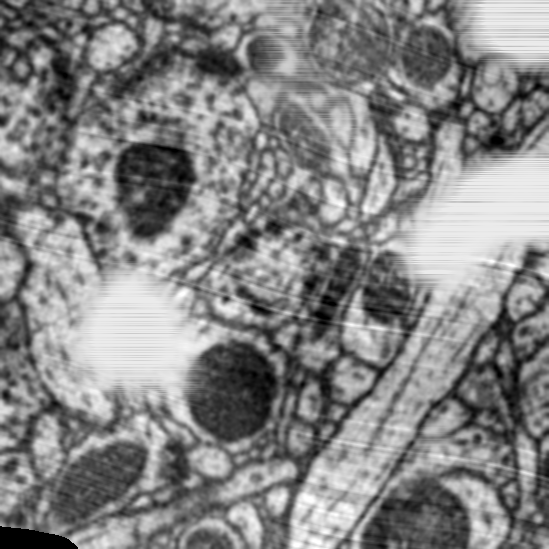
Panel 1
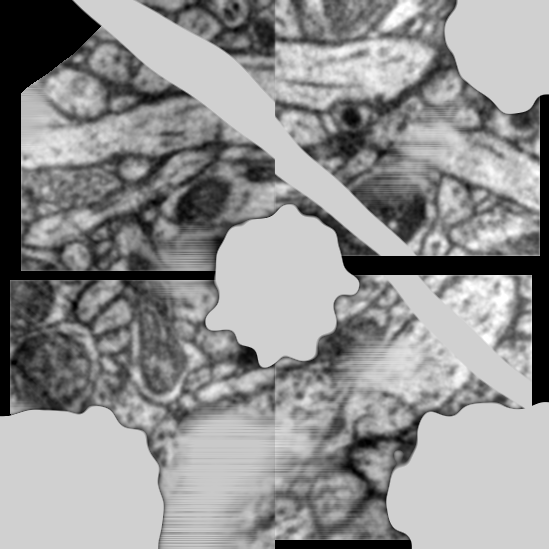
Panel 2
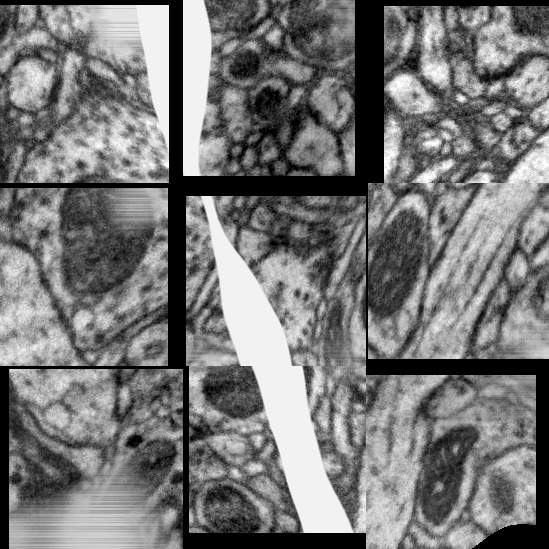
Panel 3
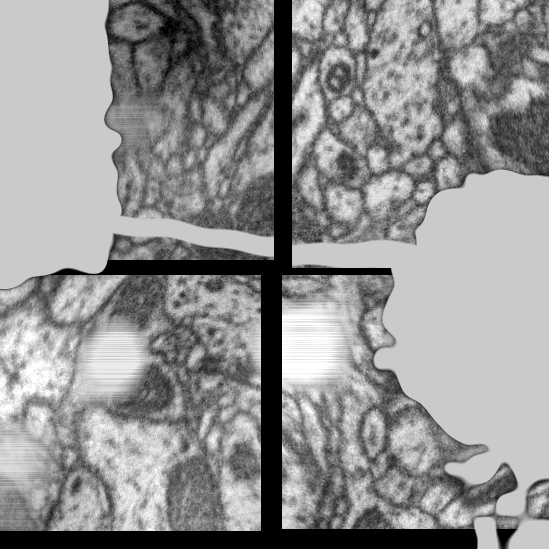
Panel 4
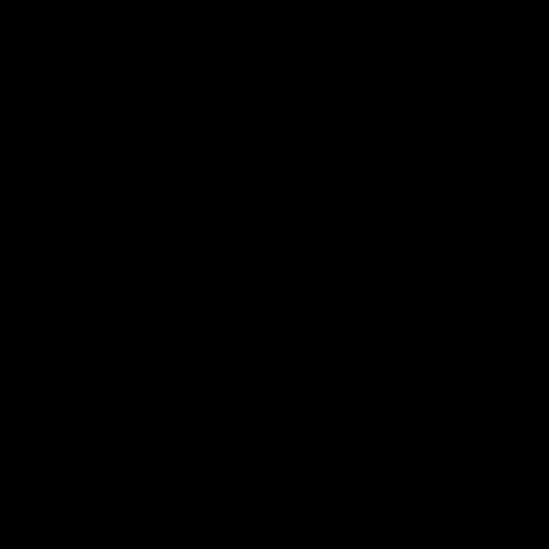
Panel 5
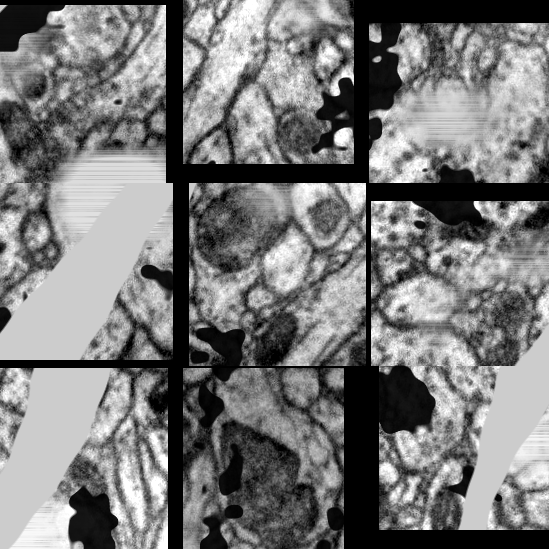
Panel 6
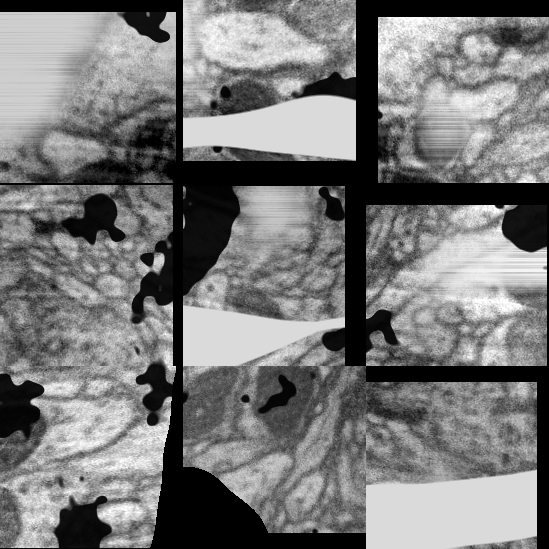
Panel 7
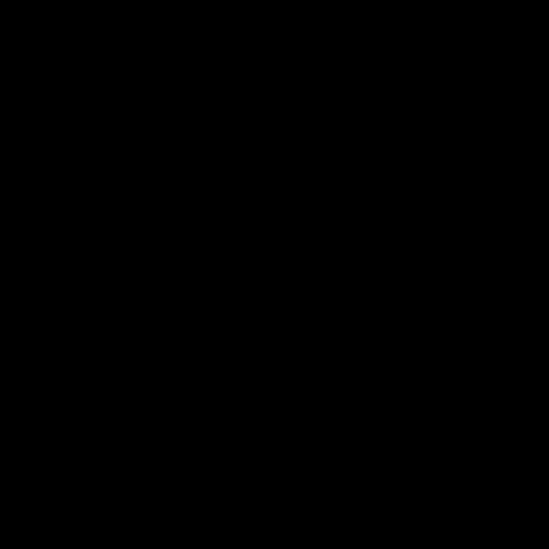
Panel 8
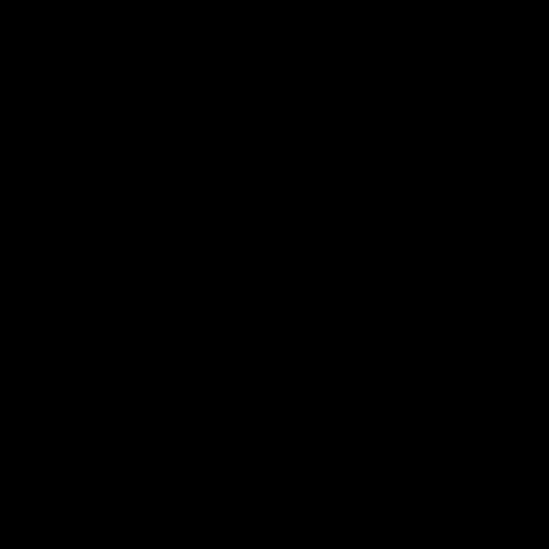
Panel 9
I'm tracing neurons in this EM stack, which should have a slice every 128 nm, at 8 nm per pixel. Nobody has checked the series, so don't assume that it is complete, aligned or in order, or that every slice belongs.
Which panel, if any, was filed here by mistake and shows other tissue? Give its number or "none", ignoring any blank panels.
7

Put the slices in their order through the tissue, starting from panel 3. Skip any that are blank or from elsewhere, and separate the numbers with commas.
3, 1, 2, 6, 4

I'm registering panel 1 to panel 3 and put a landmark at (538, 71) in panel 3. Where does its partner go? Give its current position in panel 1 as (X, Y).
(498, 94)

